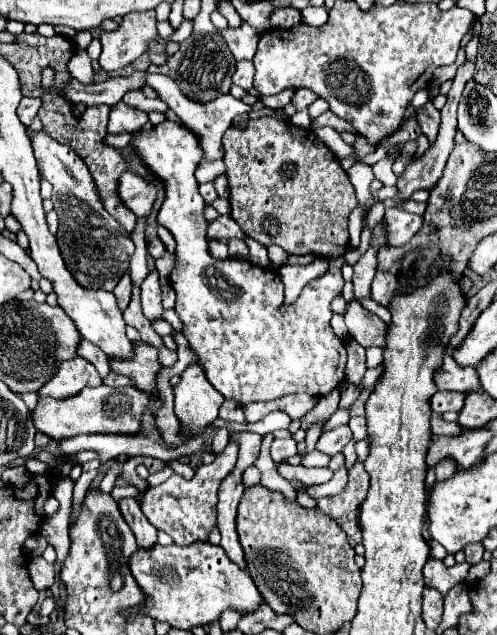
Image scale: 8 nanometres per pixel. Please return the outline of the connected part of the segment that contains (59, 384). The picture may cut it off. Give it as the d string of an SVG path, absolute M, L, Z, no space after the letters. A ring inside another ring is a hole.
M75 357L61 363L57 375L39 389L39 395L65 399L77 395L83 387L99 387L101 383L103 381L91 363L83 357Z

